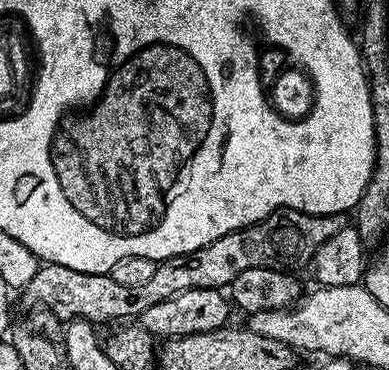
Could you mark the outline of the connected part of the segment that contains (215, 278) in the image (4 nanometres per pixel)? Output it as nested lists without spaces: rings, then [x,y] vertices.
[[[281,208],[260,222],[230,232],[194,252],[165,258],[157,265],[154,276],[150,276],[150,280],[145,280],[143,284],[118,284],[111,273],[74,272],[74,268],[44,264],[26,290],[32,293],[36,301],[33,303],[54,312],[61,320],[85,318],[93,324],[136,320],[146,312],[146,308],[154,308],[154,304],[162,304],[176,294],[231,287],[232,281],[246,272],[246,268],[299,271],[299,266],[307,267],[314,252],[318,252],[318,248],[330,240],[330,236],[342,232],[345,224],[344,214],[307,214],[301,210]]]

